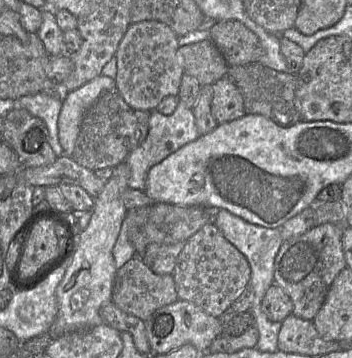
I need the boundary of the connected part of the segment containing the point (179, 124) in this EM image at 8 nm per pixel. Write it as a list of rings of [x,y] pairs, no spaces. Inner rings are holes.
[[[179,102],[175,111],[168,116],[162,115],[156,109],[151,111],[146,139],[130,153],[126,160],[130,170],[128,188],[145,192],[146,177],[149,170],[198,137],[199,133],[193,112],[183,103]]]

